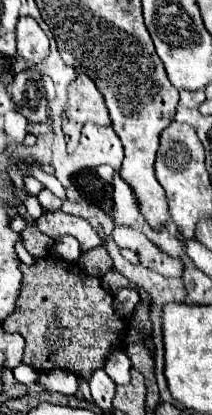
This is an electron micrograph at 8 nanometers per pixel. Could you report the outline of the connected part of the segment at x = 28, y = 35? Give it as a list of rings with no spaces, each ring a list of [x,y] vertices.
[[[21,16],[17,22],[17,54],[29,64],[41,64],[49,54],[49,38],[31,16]]]

